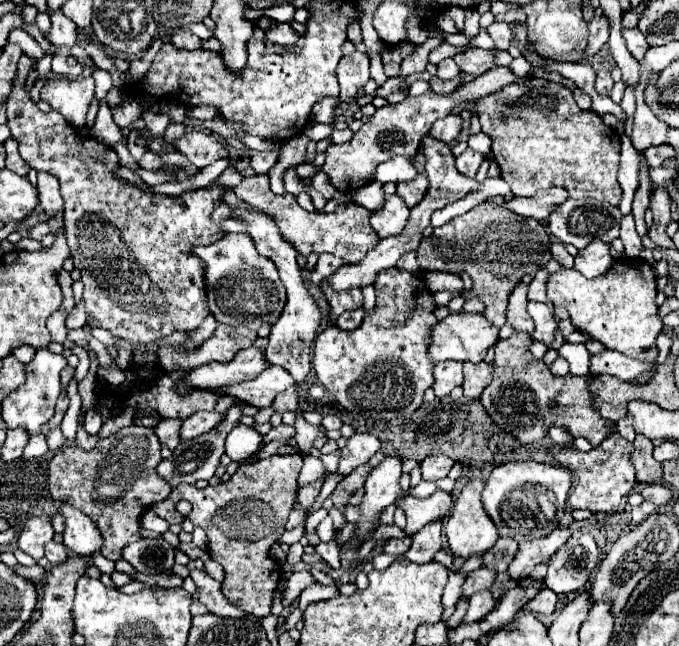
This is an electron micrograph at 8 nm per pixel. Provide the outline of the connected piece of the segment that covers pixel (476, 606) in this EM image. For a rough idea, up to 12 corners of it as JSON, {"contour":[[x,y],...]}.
{"contour":[[490,590],[470,596],[462,624],[474,624],[492,612],[496,600]]}

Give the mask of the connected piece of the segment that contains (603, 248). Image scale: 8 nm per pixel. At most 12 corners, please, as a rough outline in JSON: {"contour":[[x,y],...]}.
{"contour":[[594,240],[578,250],[572,268],[586,278],[608,272],[610,246]]}

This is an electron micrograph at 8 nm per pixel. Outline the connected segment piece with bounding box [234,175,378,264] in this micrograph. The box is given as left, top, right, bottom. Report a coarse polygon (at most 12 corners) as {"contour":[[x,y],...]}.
{"contour":[[268,176],[243,178],[239,199],[270,214],[300,256],[356,264],[378,244],[352,200],[310,214]]}

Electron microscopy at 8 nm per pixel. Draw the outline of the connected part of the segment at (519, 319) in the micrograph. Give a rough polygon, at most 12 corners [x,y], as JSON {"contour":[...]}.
{"contour":[[522,282],[508,300],[508,322],[518,332],[532,334],[526,312],[528,286]]}

